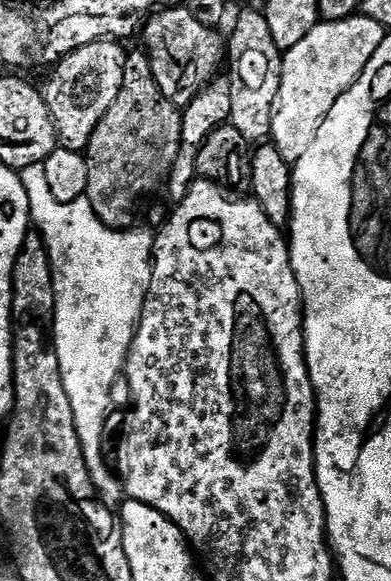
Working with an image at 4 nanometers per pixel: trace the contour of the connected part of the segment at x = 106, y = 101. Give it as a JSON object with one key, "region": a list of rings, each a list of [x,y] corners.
{"region":[[[116,39],[86,43],[86,47],[78,47],[78,51],[55,62],[56,70],[53,71],[48,86],[43,86],[42,92],[56,125],[59,148],[75,153],[87,150],[98,123],[106,111],[110,111],[114,99],[118,99],[126,56],[126,49],[120,45],[123,44]]]}

